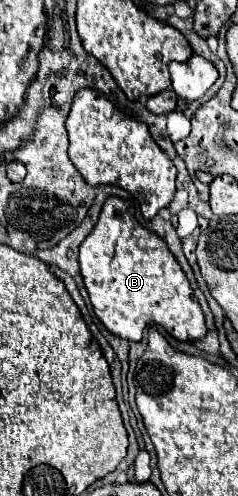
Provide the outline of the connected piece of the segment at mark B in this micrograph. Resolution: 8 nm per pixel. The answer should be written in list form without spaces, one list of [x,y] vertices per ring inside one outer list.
[[[110,196],[104,202],[94,230],[86,236],[86,240],[80,246],[78,262],[80,262],[80,274],[84,280],[84,288],[90,296],[94,314],[98,316],[98,320],[104,324],[108,332],[132,342],[140,342],[144,326],[148,322],[154,322],[164,326],[166,332],[180,342],[194,342],[204,338],[206,334],[204,314],[198,300],[192,294],[188,278],[184,276],[174,254],[168,250],[166,242],[136,222],[134,206],[130,200]]]

